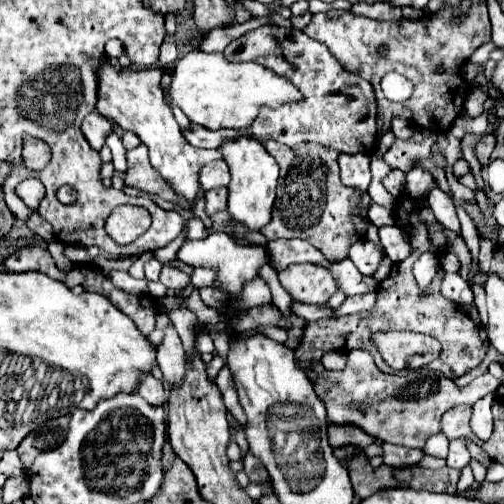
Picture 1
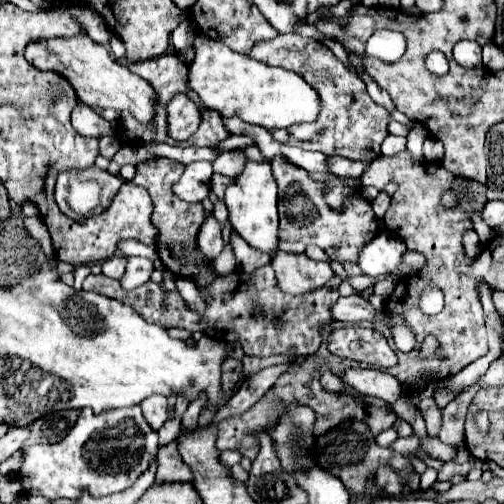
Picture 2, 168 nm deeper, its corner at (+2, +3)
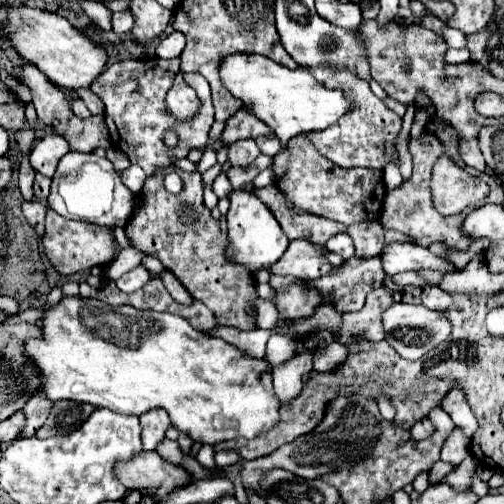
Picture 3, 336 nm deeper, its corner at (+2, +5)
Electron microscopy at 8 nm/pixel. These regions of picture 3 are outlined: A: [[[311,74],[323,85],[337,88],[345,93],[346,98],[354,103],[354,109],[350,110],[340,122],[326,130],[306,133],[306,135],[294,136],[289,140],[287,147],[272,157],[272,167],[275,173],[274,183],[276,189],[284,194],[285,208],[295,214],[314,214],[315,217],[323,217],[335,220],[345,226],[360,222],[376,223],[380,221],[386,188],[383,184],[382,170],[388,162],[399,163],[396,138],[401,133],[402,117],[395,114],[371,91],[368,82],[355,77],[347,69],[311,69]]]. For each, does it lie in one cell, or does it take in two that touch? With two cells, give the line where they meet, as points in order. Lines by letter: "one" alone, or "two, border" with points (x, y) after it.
A: two, border (305, 136), (321, 154), (342, 167), (363, 166), (378, 168), (381, 171)

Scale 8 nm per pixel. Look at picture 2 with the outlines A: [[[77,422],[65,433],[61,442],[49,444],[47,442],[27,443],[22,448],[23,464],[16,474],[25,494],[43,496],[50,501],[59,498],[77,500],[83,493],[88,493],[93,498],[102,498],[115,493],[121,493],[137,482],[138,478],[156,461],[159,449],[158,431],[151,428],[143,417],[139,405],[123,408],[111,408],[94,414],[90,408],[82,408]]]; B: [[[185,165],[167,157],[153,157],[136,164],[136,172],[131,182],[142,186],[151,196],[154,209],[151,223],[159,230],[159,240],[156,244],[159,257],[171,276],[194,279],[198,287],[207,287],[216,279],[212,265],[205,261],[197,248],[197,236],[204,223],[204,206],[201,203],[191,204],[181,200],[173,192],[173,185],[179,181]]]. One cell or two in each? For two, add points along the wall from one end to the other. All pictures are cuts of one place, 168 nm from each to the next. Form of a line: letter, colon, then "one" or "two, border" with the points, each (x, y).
A: one
B: one

